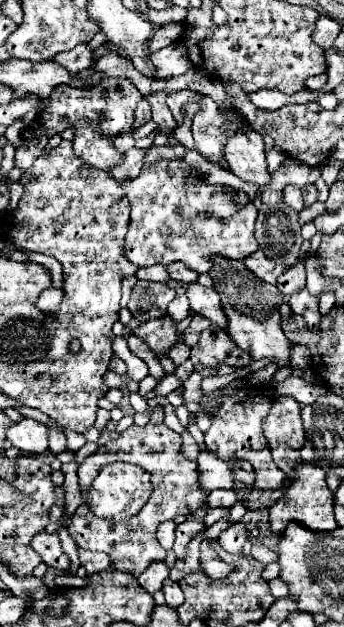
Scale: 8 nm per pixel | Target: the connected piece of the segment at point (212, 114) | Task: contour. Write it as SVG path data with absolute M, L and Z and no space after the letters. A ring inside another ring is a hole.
M203 96L199 110L193 116L193 138L197 152L209 158L223 158L223 146L227 138L235 136L235 132L239 132L239 124L227 128L225 120L215 110L215 102L209 96Z

